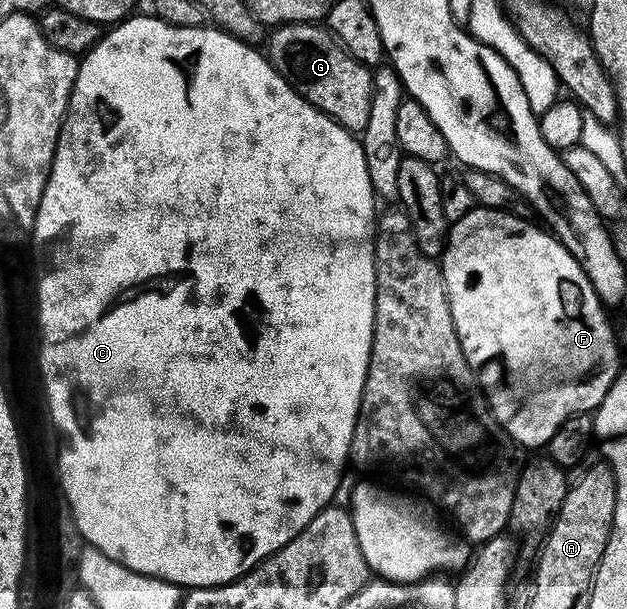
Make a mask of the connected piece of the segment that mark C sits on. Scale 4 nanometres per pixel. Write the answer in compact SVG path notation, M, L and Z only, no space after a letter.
M129 16L129 17L127 17L127 18L125 18L125 19L124 19L124 21L123 21L123 22L121 22L121 23L119 23L119 24L116 24L116 25L113 25L113 26L112 26L112 27L111 27L111 29L109 29L109 30L112 30L112 31L110 31L110 32L109 32L109 34L108 34L108 31L107 31L107 33L105 33L105 34L104 34L104 35L103 35L103 37L101 37L101 39L100 39L100 41L99 41L99 42L97 42L97 43L96 43L96 45L95 45L95 46L93 46L93 47L92 47L92 49L91 49L91 50L89 50L89 51L88 51L88 53L87 53L87 54L85 54L85 55L83 55L83 57L81 57L81 58L80 58L80 59L79 59L79 62L78 62L78 65L77 65L77 67L76 67L76 83L75 83L75 84L74 84L74 88L73 88L73 89L72 89L72 95L71 95L71 96L70 96L70 100L69 100L69 101L68 101L68 111L67 111L67 112L66 112L66 116L65 116L65 117L64 117L64 123L63 123L63 124L62 124L62 128L61 128L61 129L60 129L60 135L59 135L59 136L58 136L58 144L57 144L57 145L56 145L56 151L55 151L55 152L54 152L54 160L53 160L53 161L52 161L52 171L50 171L50 173L48 173L48 179L47 179L47 180L46 180L46 188L45 188L45 189L44 189L44 191L43 191L43 192L42 192L42 200L41 200L41 201L40 201L40 203L39 203L39 204L38 204L38 208L37 208L37 209L36 209L36 221L35 221L35 222L34 222L34 224L33 224L33 228L32 228L32 230L31 230L31 235L30 235L30 240L31 240L31 241L33 241L33 242L35 242L35 243L39 243L39 244L40 244L40 250L41 250L41 251L42 251L42 257L43 257L43 258L44 258L44 262L48 262L48 274L44 274L44 283L42 283L42 285L40 285L40 310L41 310L41 311L42 311L42 369L44 369L44 374L48 374L48 395L50 395L50 408L51 408L51 409L52 409L52 414L56 414L56 423L57 423L57 424L58 424L58 425L60 425L60 426L64 426L64 431L66 431L66 436L67 436L67 437L68 437L68 439L67 439L67 440L66 440L66 448L65 448L65 450L64 450L64 462L60 462L60 466L64 466L64 487L66 487L66 496L67 496L67 498L72 498L72 507L74 507L74 520L78 520L78 521L79 521L79 522L80 522L80 525L81 525L81 527L82 527L82 532L83 532L83 533L84 533L84 541L85 541L85 543L90 543L90 542L93 542L93 543L94 543L94 544L98 544L98 545L99 545L99 546L104 546L104 549L103 549L103 550L104 550L104 551L105 551L105 552L106 552L106 556L107 556L107 558L113 558L113 559L114 559L114 561L115 561L115 562L121 562L121 564L123 564L123 565L124 565L124 566L125 566L125 568L126 568L126 569L127 569L127 570L133 570L133 571L134 571L134 572L138 572L138 573L139 573L139 574L146 574L146 575L148 575L148 577L150 577L150 578L162 578L162 579L164 579L164 581L165 581L165 582L171 582L171 583L173 583L173 584L175 584L175 585L177 585L177 586L179 586L179 587L181 587L181 588L195 588L195 587L198 587L198 586L224 586L224 585L226 585L226 584L227 584L227 582L233 582L233 580L234 580L234 579L236 579L236 578L241 578L241 577L242 577L242 576L243 576L243 574L245 574L245 573L246 573L246 571L247 571L247 570L252 570L252 569L254 569L254 567L255 567L255 566L257 566L257 565L258 565L258 564L259 564L259 563L260 563L260 562L262 562L262 561L264 561L264 559L265 559L265 558L268 558L268 557L270 557L270 556L271 556L271 554L272 554L272 553L273 553L273 552L274 552L274 551L276 551L276 550L280 550L280 549L281 549L281 548L282 548L282 547L283 547L283 546L284 546L284 545L285 545L285 544L286 544L286 543L287 543L287 542L289 542L289 541L290 541L290 540L294 540L294 536L298 536L298 535L299 535L299 534L300 534L300 533L301 533L301 532L302 532L302 528L306 528L306 524L310 524L310 520L314 520L314 516L318 516L318 512L319 512L319 511L320 511L320 510L323 510L323 509L324 509L324 507L325 507L325 506L327 506L327 505L329 505L329 503L331 503L331 502L332 502L332 497L333 497L333 496L334 496L334 492L335 492L335 491L336 491L336 489L337 489L337 488L338 488L338 484L339 484L339 483L340 483L340 475L341 475L341 474L343 474L343 473L345 473L345 470L346 470L346 466L344 466L344 461L345 461L345 462L346 462L346 463L347 463L347 462L348 462L348 461L349 461L349 458L350 458L350 455L349 455L349 452L348 452L348 449L349 449L349 448L350 448L350 444L351 444L351 443L352 443L352 433L353 433L353 432L354 432L354 424L355 424L355 423L356 423L356 417L357 417L357 416L358 416L358 412L359 412L359 411L360 411L360 401L361 401L361 400L362 400L362 392L363 392L363 391L364 391L364 385L365 385L365 384L366 384L366 372L367 372L367 371L368 371L368 361L369 361L369 360L370 360L370 356L371 356L371 355L372 355L372 329L374 329L374 328L375 328L375 326L376 326L376 257L375 257L375 256L374 256L374 248L375 248L375 247L376 247L376 244L375 244L375 241L374 241L374 227L375 227L375 226L376 226L376 225L377 225L377 222L378 222L378 209L377 209L377 210L376 210L376 202L377 202L377 203L378 203L378 198L377 198L377 195L376 195L376 194L375 194L375 193L374 193L374 191L373 191L373 189L372 189L372 185L371 185L371 184L370 184L370 172L366 172L366 156L365 156L365 155L364 155L364 148L363 148L363 145L362 145L362 142L361 142L361 139L360 139L360 138L359 138L359 137L357 137L357 135L356 135L356 134L355 134L355 133L353 133L353 131L351 131L351 130L343 130L343 128L342 128L342 127L341 127L341 126L339 126L339 125L338 125L338 123L336 123L336 122L335 122L335 121L334 121L334 120L333 120L333 119L332 119L332 118L328 118L328 117L327 117L327 116L326 116L326 115L325 115L325 114L323 114L323 113L322 113L322 111L321 111L321 110L315 110L315 109L314 109L314 108L313 108L313 106L312 106L312 105L310 105L310 103L308 103L308 101L307 101L307 100L306 100L306 99L305 99L305 98L304 98L304 97L302 97L302 95L301 95L301 94L300 94L300 93L298 93L298 92L297 92L297 91L296 91L296 90L295 90L295 89L294 89L294 88L293 88L293 87L292 87L292 85L290 85L290 83L289 83L289 82L288 82L288 81L287 81L287 80L285 80L285 79L284 79L284 77L283 77L283 76L281 76L281 74L280 74L280 73L279 73L279 72L278 72L278 71L277 71L277 70L275 70L275 68L273 68L273 66L272 66L272 63L271 63L271 62L269 62L269 61L268 61L268 59L267 59L267 57L265 57L265 55L264 55L264 54L263 54L263 53L261 53L261 51L260 51L260 50L259 50L259 49L256 49L256 48L253 48L253 47L251 47L251 46L249 46L249 45L248 45L248 43L246 43L246 42L240 42L240 41L238 41L238 39L237 39L237 38L233 38L233 37L232 37L232 35L231 35L231 34L226 34L226 33L224 33L224 31L223 31L223 30L221 30L221 29L219 29L219 28L211 28L211 29L212 29L212 30L208 30L208 29L209 29L209 27L208 27L208 26L207 26L207 25L202 25L202 26L199 26L199 27L198 27L198 28L174 28L174 27L173 27L173 26L171 26L171 25L170 25L170 24L166 24L166 23L165 23L165 22L164 22L164 21L162 21L162 19L160 19L160 18L157 18L157 17L155 17L155 16L149 16L149 18L136 18L136 17L137 17L137 16Z

